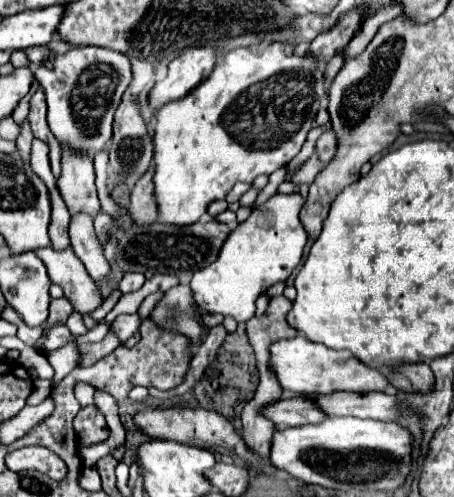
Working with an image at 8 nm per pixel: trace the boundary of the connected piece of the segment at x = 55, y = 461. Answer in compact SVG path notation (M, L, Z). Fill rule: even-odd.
M24 446L6 456L6 466L12 471L36 470L56 481L67 475L67 467L62 459L44 446Z

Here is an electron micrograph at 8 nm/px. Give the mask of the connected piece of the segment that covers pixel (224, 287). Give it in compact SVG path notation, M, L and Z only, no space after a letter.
M300 192L274 194L228 234L216 262L192 276L190 288L201 311L232 316L238 323L254 317L256 298L272 284L286 282L292 270L300 264L306 244L306 232L298 218L302 204L304 198Z

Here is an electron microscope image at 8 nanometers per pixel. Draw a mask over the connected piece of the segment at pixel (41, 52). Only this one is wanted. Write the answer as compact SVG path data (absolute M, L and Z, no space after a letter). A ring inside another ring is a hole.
M36 46L36 48L28 48L28 58L32 64L42 64L48 60L48 48L46 46ZM34 54L34 56L32 56Z

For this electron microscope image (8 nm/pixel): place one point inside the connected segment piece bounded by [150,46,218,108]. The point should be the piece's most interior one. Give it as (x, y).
(192, 66)

